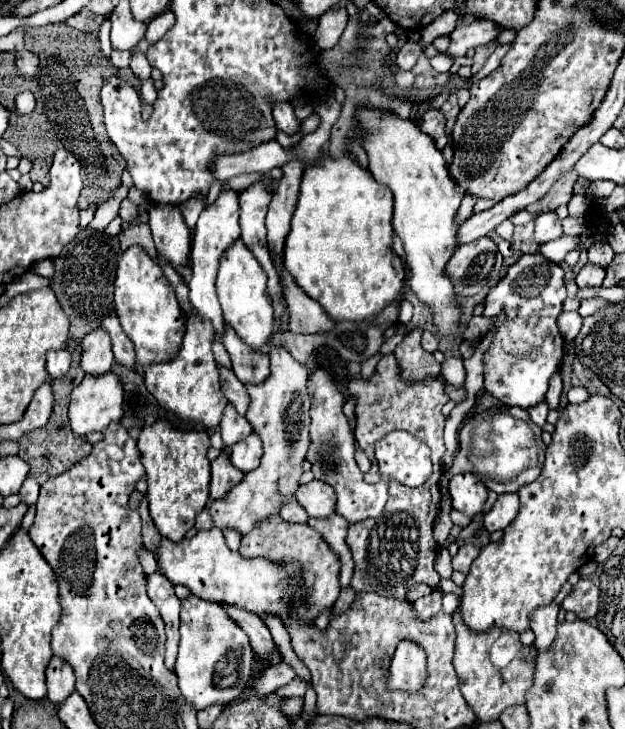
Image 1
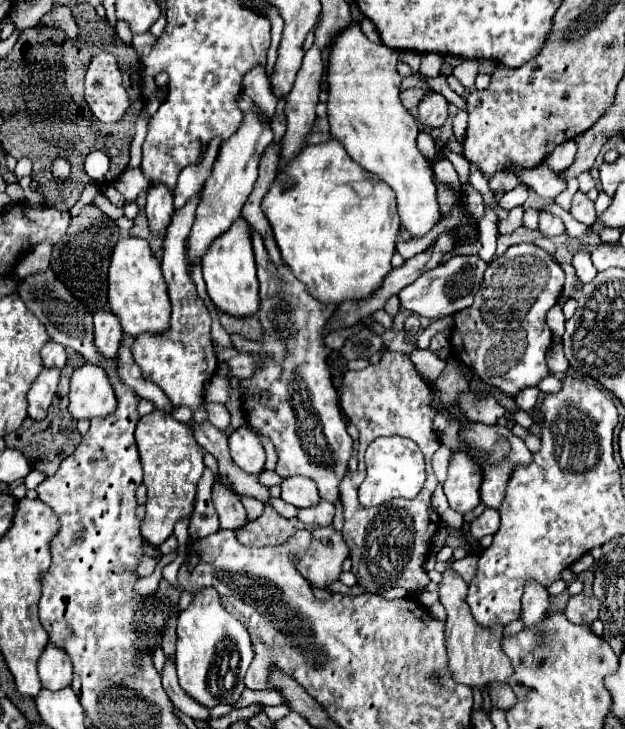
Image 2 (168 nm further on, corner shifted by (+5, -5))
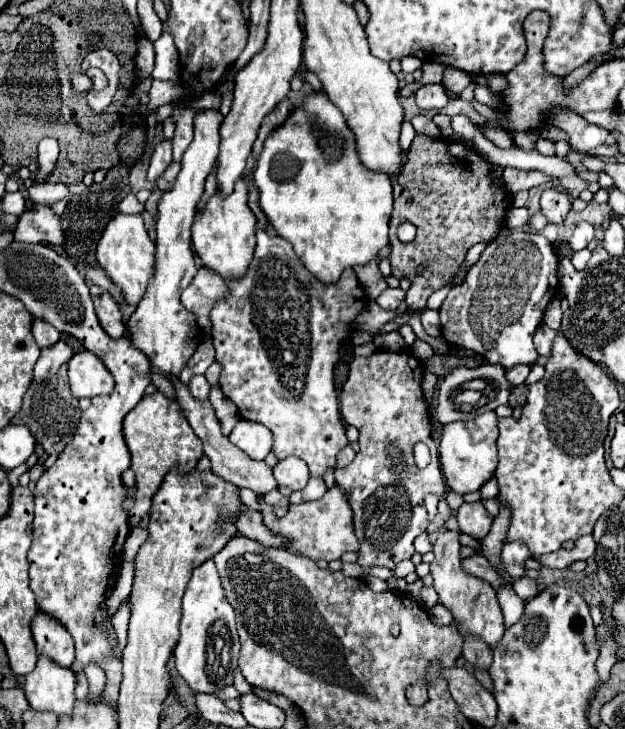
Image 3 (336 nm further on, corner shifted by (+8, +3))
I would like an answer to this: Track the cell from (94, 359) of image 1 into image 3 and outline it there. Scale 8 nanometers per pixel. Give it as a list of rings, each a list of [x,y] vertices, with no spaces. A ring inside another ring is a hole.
[[[90,286],[90,296],[92,302],[96,306],[96,314],[100,318],[102,328],[106,330],[106,334],[110,338],[122,338],[124,336],[124,320],[122,320],[122,312],[118,302],[102,288],[98,286]]]

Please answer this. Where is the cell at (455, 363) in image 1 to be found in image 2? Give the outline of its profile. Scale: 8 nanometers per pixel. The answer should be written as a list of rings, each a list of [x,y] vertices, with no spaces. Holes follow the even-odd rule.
[[[415,348],[415,350],[411,352],[411,360],[413,360],[417,372],[419,372],[427,382],[431,382],[431,384],[433,384],[433,382],[441,376],[441,372],[445,370],[445,360],[437,358],[437,354],[433,354],[433,352],[429,352],[429,350],[419,350],[419,348]]]

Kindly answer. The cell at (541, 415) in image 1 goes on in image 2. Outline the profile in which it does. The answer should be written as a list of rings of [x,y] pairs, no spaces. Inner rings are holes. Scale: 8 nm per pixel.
[[[525,388],[519,394],[519,398],[515,398],[515,402],[517,402],[519,410],[529,414],[529,412],[533,412],[537,408],[537,398],[539,398],[539,388]]]

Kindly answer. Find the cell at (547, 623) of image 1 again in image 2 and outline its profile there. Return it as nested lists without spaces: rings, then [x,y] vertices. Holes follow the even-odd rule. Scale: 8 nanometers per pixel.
[[[529,582],[525,586],[525,594],[523,594],[523,610],[521,610],[523,626],[533,628],[533,626],[541,624],[547,618],[547,612],[549,612],[547,590],[535,582]]]

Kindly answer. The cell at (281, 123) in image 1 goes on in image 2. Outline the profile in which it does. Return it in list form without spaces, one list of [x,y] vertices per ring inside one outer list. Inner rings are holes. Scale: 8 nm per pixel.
[[[255,66],[253,70],[249,70],[249,74],[245,74],[245,78],[243,78],[243,92],[261,108],[261,112],[269,120],[273,120],[277,98],[273,94],[269,78],[265,76],[265,70],[261,66]]]

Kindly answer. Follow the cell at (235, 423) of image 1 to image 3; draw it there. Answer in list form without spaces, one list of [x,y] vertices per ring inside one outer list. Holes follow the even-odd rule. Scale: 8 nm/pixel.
[[[198,374],[198,376],[192,376],[192,380],[190,380],[188,388],[190,388],[190,392],[192,392],[192,396],[194,396],[196,400],[208,400],[210,384],[206,382],[206,378],[204,378],[202,374]]]

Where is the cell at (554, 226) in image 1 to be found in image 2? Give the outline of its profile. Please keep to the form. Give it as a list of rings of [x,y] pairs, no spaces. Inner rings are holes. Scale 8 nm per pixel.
[[[541,212],[541,216],[539,216],[539,232],[545,238],[555,238],[555,236],[565,234],[565,224],[563,224],[561,218],[551,216],[547,212]]]

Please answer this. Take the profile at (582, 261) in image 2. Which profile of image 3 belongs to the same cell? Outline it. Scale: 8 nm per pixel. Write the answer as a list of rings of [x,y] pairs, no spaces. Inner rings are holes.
[[[582,220],[582,222],[576,224],[576,230],[574,230],[572,238],[570,238],[570,248],[572,248],[572,250],[582,250],[582,248],[586,248],[586,246],[590,244],[592,238],[594,238],[594,228],[592,228],[592,224]]]

